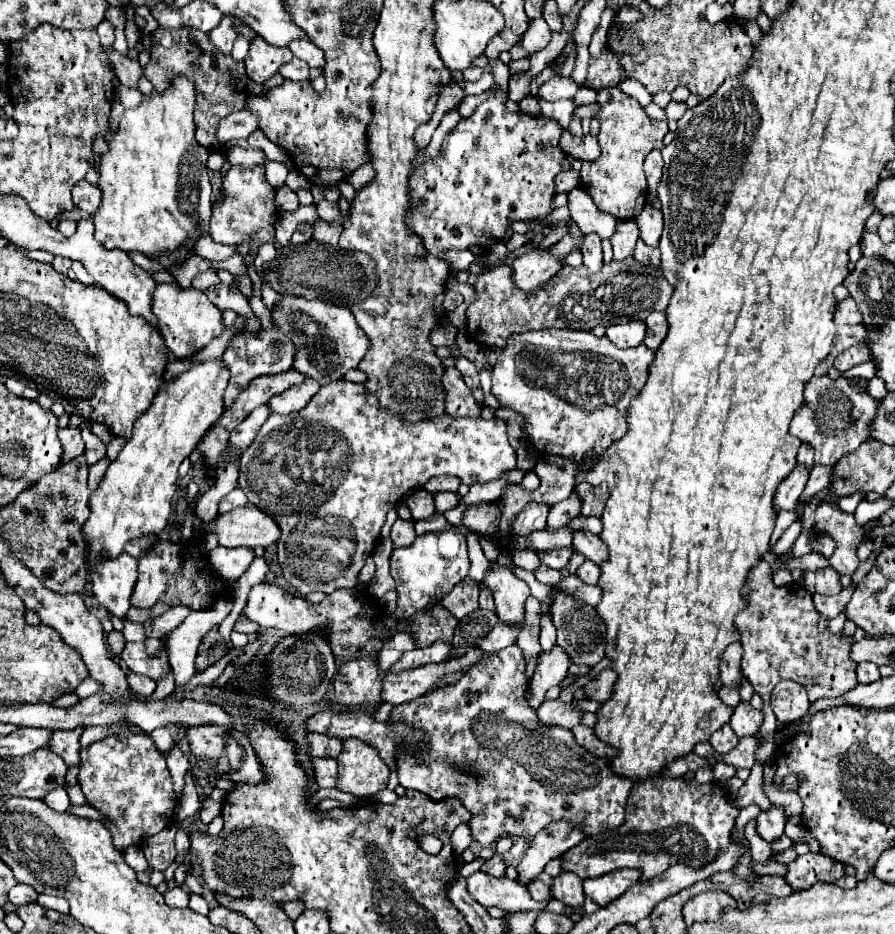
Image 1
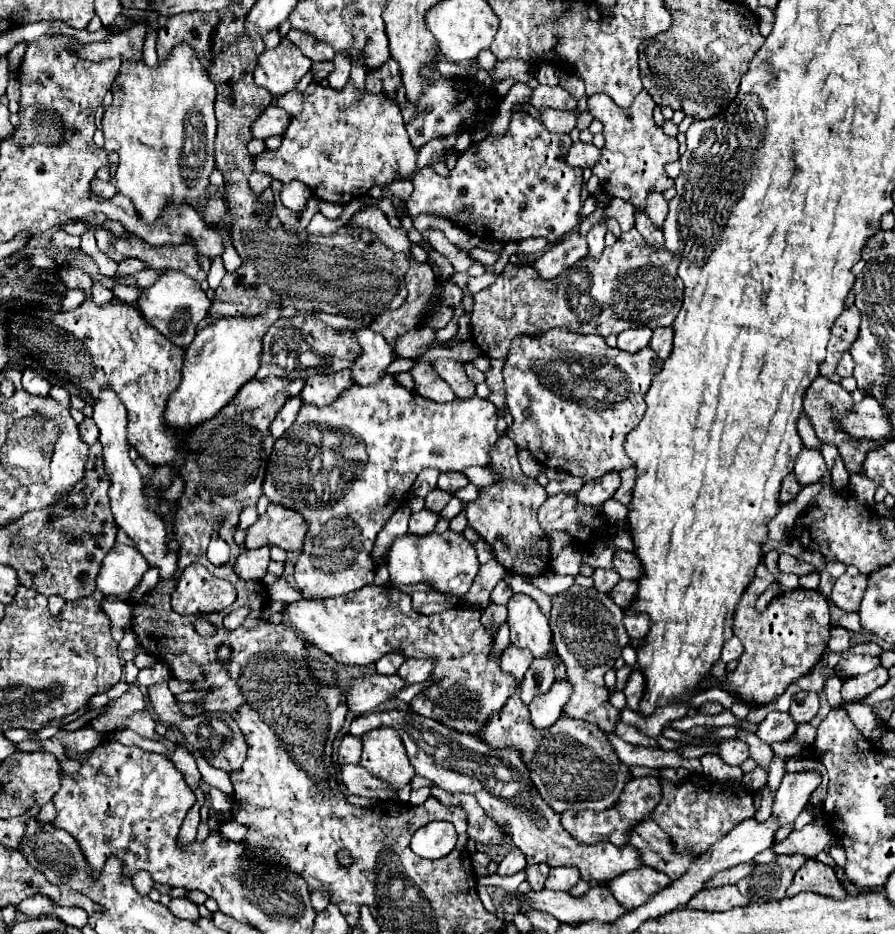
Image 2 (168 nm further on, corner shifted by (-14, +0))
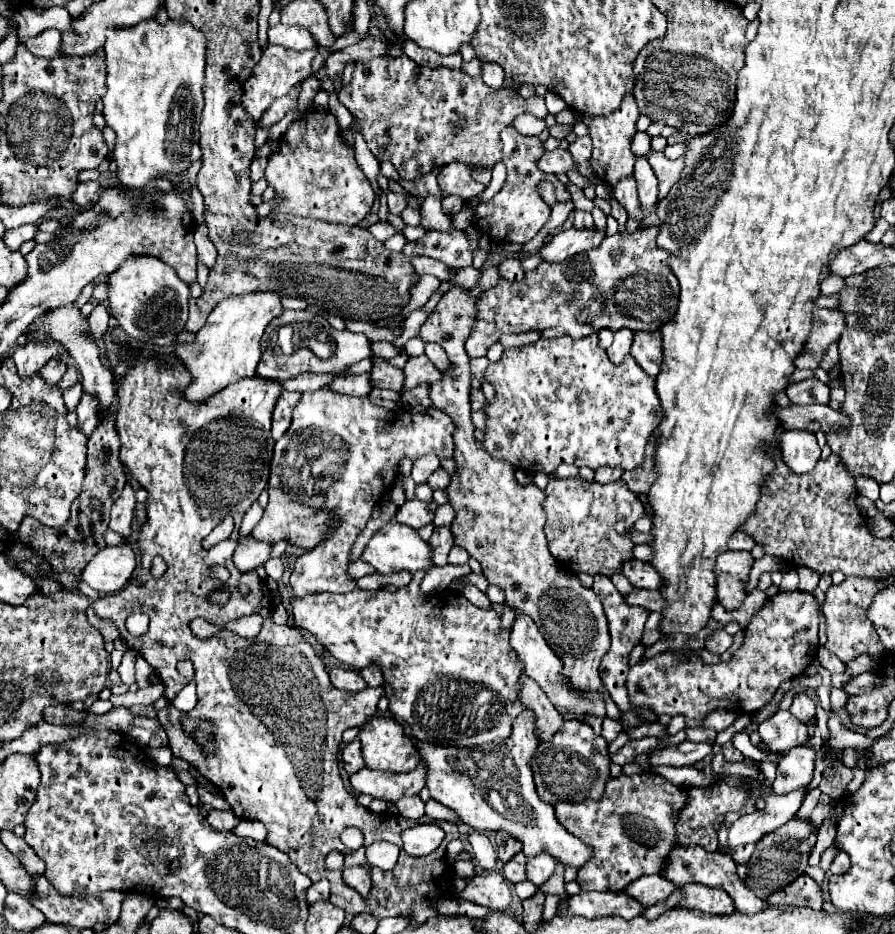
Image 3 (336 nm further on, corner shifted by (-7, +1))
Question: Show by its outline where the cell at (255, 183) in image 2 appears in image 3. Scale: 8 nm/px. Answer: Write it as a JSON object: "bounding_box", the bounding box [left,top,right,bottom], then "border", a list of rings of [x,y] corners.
{"bounding_box":[251,156,267,182],"border":[[[257,156],[257,158],[251,162],[251,180],[253,180],[253,182],[261,180],[263,174],[265,174],[265,168],[267,168],[267,158]]]}

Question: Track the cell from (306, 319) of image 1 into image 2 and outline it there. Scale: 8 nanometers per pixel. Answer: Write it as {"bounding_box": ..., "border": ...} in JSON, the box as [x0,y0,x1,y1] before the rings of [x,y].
{"bounding_box":[350,327,392,385],"border":[[[362,327],[352,333],[356,335],[362,347],[360,357],[356,357],[350,367],[352,379],[356,379],[360,385],[372,385],[382,377],[384,369],[392,361],[392,347],[370,327]]]}

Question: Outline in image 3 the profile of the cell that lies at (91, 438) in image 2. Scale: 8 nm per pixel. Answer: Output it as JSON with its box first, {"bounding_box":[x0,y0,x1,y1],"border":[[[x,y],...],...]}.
{"bounding_box":[77,394,97,436],"border":[[[83,394],[77,406],[77,416],[79,416],[79,430],[85,436],[89,436],[97,428],[97,400],[93,400],[93,396],[89,394]]]}

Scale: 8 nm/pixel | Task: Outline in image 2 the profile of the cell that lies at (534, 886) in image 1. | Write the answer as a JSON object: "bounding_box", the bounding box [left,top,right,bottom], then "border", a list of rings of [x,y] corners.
{"bounding_box":[526,863,550,891],"border":[[[538,863],[538,865],[528,867],[526,879],[530,881],[530,887],[532,887],[534,891],[542,891],[542,889],[544,889],[544,881],[548,879],[548,873],[550,873],[550,867],[544,865],[544,863]]]}

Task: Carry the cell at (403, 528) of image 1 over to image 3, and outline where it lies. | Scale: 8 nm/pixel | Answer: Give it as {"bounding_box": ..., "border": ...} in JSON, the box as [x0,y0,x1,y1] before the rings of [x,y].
{"bounding_box":[395,500,437,530],"border":[[[407,500],[407,502],[399,508],[399,512],[397,512],[395,520],[397,520],[397,522],[401,522],[401,524],[405,524],[405,526],[411,526],[411,528],[419,530],[421,526],[425,526],[425,524],[433,522],[435,508],[437,508],[437,504],[435,504],[435,502]]]}

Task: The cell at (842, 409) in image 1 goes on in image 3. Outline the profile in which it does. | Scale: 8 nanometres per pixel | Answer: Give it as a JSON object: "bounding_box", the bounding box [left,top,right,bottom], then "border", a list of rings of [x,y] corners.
{"bounding_box":[785,378,829,404],"border":[[[807,378],[797,384],[789,384],[785,394],[793,404],[827,404],[829,402],[829,388],[817,378]]]}

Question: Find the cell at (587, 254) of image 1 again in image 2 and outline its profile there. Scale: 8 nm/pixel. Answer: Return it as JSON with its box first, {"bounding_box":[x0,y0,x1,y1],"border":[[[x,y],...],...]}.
{"bounding_box":[586,223,606,259],"border":[[[604,223],[590,229],[590,233],[586,235],[586,239],[588,239],[588,257],[600,259],[600,253],[604,251],[604,235],[606,235],[606,225]]]}

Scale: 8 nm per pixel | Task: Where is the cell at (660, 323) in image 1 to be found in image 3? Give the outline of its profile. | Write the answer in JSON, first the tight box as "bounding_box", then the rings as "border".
{"bounding_box":[631,332,663,378],"border":[[[637,332],[635,342],[631,346],[631,356],[649,376],[655,378],[663,362],[661,334],[659,332]]]}

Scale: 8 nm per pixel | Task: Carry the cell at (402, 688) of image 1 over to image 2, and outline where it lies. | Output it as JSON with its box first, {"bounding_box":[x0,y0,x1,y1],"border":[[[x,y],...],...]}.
{"bounding_box":[348,673,408,715],"border":[[[396,673],[354,679],[352,689],[348,693],[348,707],[356,715],[368,713],[368,711],[376,709],[380,703],[398,697],[398,693],[406,687],[408,687],[408,683]]]}

